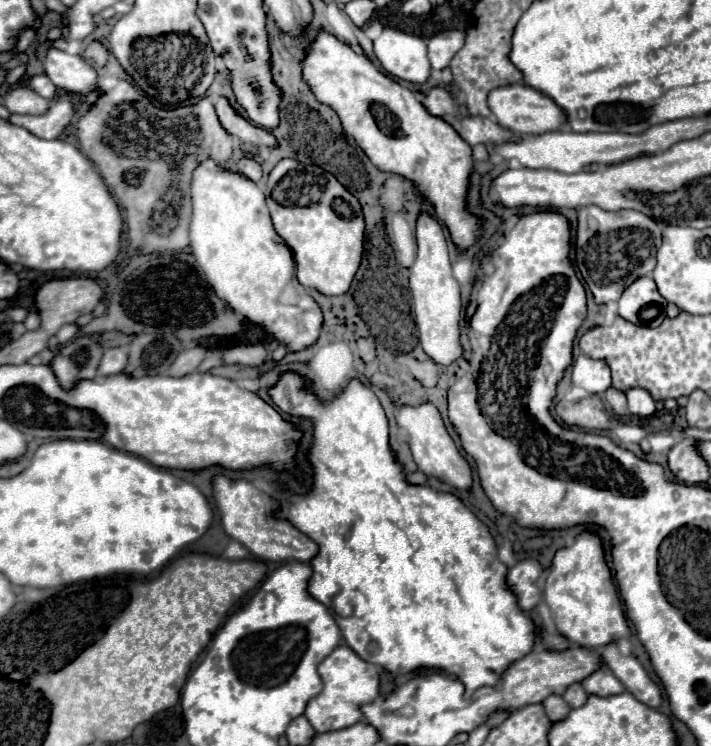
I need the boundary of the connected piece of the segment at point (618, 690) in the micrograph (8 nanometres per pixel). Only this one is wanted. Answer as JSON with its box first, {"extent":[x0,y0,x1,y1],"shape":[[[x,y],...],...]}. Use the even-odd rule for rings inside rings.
{"extent":[582,666,624,696],"shape":[[[602,666],[592,676],[588,676],[582,682],[582,686],[588,694],[594,694],[594,696],[612,696],[612,694],[622,694],[624,692],[622,682],[610,672],[608,666]]]}

